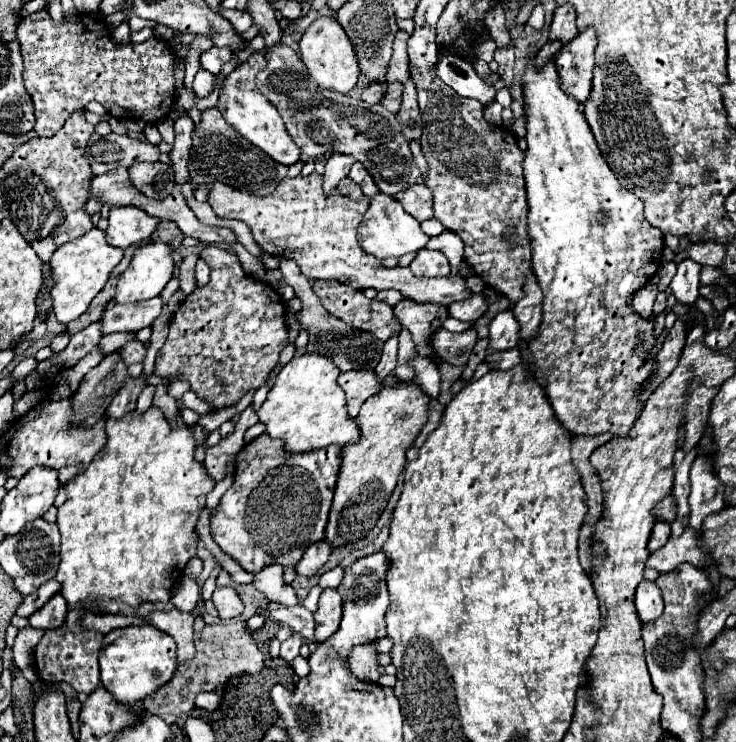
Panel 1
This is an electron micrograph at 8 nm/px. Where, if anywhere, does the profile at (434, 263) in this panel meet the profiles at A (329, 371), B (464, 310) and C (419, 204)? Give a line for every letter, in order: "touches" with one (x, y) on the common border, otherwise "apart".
A: apart
B: apart
C: apart

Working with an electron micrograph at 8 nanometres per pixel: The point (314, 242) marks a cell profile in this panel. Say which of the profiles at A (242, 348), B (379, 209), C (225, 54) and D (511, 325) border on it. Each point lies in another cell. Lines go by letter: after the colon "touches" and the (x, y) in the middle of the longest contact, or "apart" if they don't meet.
A: apart
B: touches (357, 239)
C: apart
D: apart

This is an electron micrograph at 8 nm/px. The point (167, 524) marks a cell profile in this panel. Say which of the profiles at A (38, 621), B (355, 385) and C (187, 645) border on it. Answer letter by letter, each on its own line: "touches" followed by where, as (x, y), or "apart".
A: touches (65, 600)
B: apart
C: touches (151, 605)

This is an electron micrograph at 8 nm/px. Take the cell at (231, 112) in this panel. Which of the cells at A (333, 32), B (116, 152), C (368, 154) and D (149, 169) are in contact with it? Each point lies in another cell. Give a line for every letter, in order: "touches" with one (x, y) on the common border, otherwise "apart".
A: apart
B: apart
C: touches (274, 105)
D: apart

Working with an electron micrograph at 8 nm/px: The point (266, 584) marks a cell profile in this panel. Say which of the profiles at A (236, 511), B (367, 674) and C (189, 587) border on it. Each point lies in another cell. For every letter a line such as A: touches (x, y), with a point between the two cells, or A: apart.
A: touches (270, 564)
B: apart
C: apart

